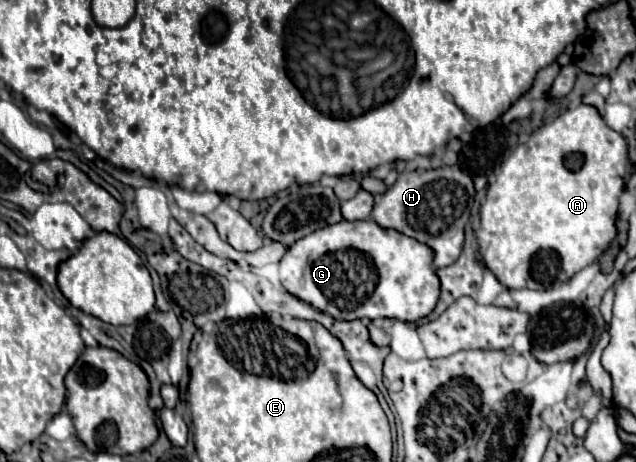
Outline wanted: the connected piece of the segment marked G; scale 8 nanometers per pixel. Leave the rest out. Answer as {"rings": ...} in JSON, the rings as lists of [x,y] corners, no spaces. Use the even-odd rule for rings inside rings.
{"rings":[[[342,219],[334,227],[324,227],[322,231],[312,231],[306,239],[298,239],[298,243],[294,243],[294,247],[290,247],[280,261],[280,281],[292,295],[308,301],[312,307],[332,317],[342,317],[348,321],[362,317],[388,317],[414,323],[434,311],[440,295],[440,283],[432,259],[434,251],[430,247],[398,231],[378,227],[374,219],[358,223]],[[356,261],[374,263],[378,271],[378,283],[374,289],[370,283],[358,283]]]}

